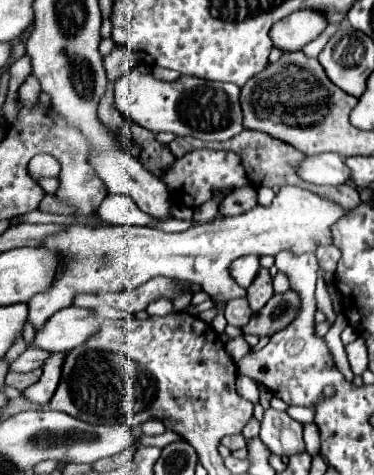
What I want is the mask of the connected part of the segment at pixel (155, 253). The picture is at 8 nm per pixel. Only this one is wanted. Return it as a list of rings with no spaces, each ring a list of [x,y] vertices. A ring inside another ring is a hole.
[[[282,186],[276,198],[272,200],[270,206],[260,206],[256,204],[252,210],[232,216],[232,218],[214,218],[212,222],[196,228],[188,228],[186,232],[180,234],[168,234],[162,230],[154,228],[144,228],[144,226],[68,226],[68,230],[54,234],[46,238],[42,244],[48,250],[56,250],[58,254],[64,256],[64,270],[58,274],[58,280],[54,286],[44,292],[36,294],[30,298],[30,316],[28,322],[34,326],[38,332],[50,316],[54,316],[58,310],[72,306],[72,300],[76,294],[86,292],[86,294],[100,294],[100,292],[122,292],[122,290],[134,290],[148,282],[154,276],[168,276],[168,278],[178,278],[186,280],[190,284],[202,286],[204,292],[210,294],[210,298],[216,300],[230,300],[238,296],[238,285],[229,274],[229,265],[235,259],[247,254],[275,256],[282,250],[290,250],[292,254],[306,254],[306,252],[316,252],[316,246],[332,246],[332,226],[346,214],[348,210],[338,206],[338,202],[332,202],[330,198],[324,198],[320,194],[314,194],[310,190],[298,188],[298,186]],[[104,256],[112,256],[110,260],[104,260]]]

